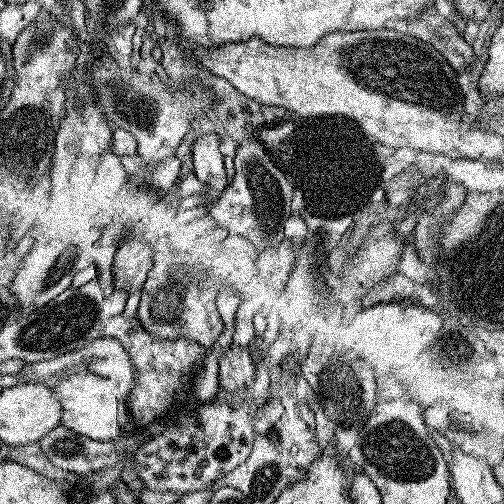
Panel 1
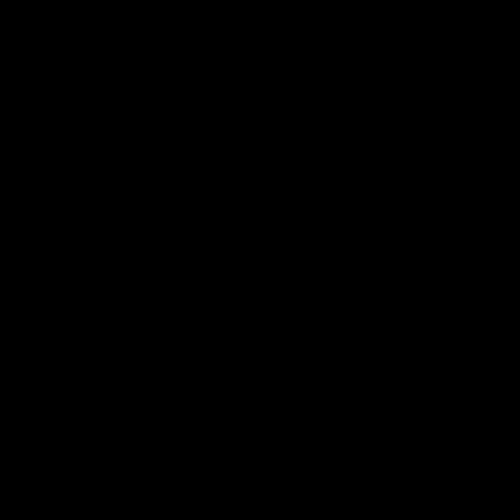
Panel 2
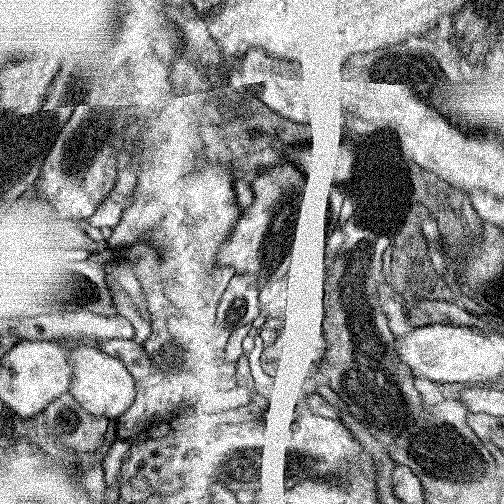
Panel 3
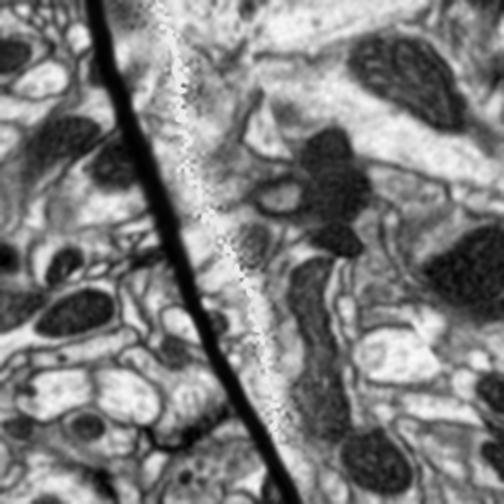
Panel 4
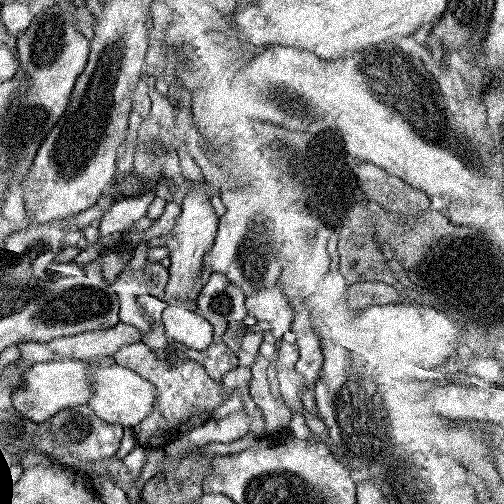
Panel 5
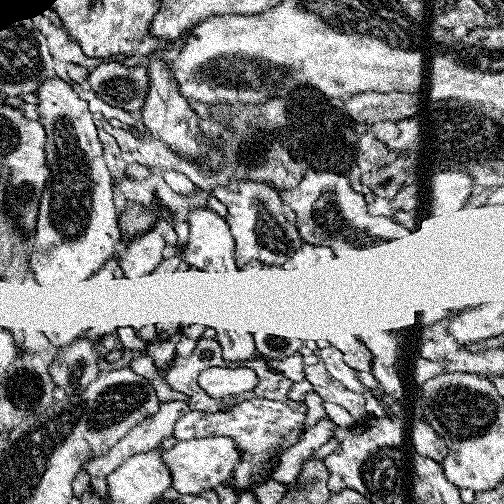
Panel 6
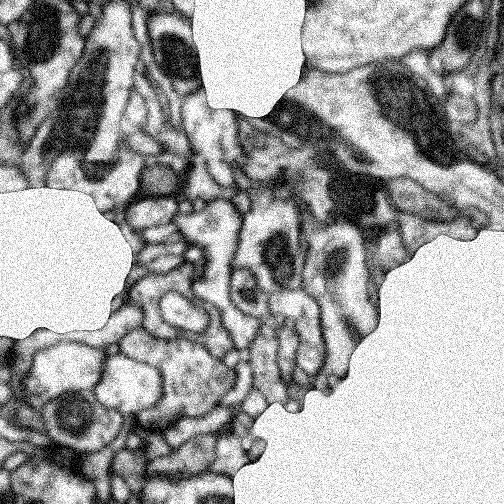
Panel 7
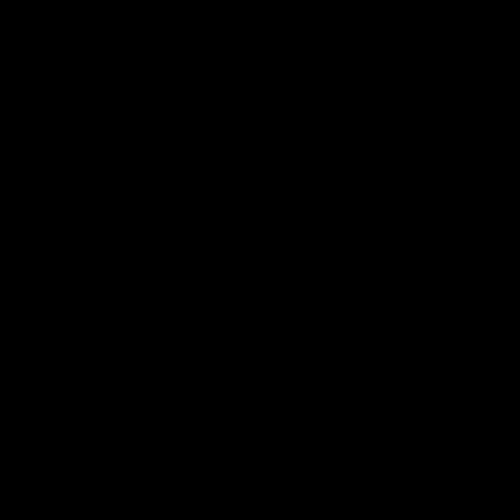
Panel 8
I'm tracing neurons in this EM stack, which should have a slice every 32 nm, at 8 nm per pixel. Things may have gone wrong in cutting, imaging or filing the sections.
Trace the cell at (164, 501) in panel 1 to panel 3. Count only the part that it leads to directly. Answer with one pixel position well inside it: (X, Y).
(130, 497)

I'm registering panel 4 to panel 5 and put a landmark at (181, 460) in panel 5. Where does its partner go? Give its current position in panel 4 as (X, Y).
(203, 460)

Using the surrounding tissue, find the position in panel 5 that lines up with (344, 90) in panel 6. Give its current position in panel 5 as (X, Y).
(360, 153)

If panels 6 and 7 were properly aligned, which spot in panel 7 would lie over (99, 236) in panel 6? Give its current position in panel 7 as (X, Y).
(118, 181)

